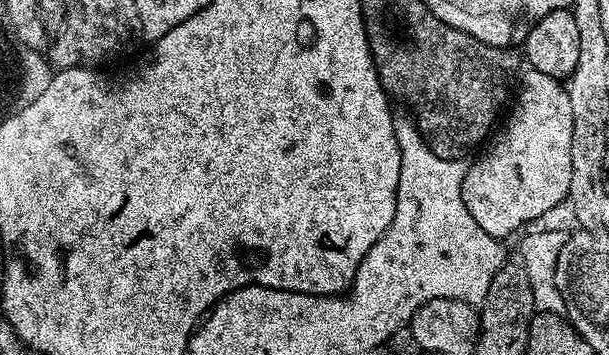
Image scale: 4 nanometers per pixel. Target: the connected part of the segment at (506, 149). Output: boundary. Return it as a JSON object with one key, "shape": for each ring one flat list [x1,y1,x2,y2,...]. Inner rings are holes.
{"shape":[[531,67,525,70,520,90,514,93,516,106,504,130,497,132,491,138,492,146,465,168,462,179,466,211,474,215,474,223,486,235,497,239,505,239,551,209,563,206,570,191,570,139,574,139,570,95,557,78]]}

